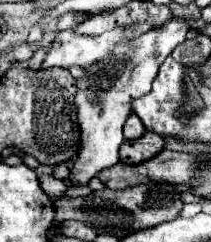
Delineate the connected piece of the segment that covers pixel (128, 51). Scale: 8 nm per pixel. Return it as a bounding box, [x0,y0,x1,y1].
[69,19,189,185]

